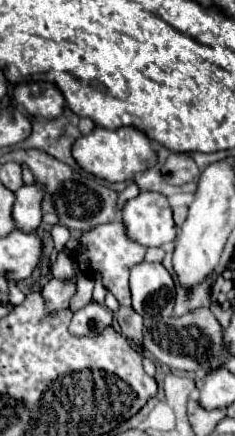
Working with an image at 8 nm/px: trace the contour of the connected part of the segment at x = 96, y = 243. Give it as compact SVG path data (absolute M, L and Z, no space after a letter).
M114 221L114 223L106 223L106 225L100 225L100 227L92 227L90 231L84 231L78 239L78 247L74 249L74 257L76 257L76 251L78 251L78 257L88 261L90 273L98 273L104 287L118 299L118 303L122 307L128 307L130 305L128 273L134 265L144 261L146 247L136 243L136 241L130 241L124 233L124 225L120 221Z

